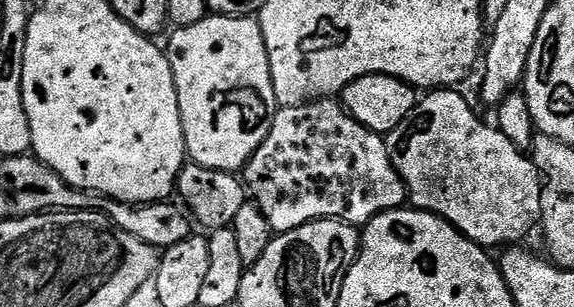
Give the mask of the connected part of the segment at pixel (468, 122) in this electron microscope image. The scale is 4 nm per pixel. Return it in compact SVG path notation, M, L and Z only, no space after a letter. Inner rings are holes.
M455 89L432 90L427 93L425 98L417 99L414 110L410 110L410 114L406 114L406 118L402 118L402 122L398 122L398 126L394 126L394 130L390 130L386 134L384 145L390 154L390 162L394 166L394 170L398 170L398 174L402 178L405 188L408 189L408 195L411 203L415 207L425 211L434 212L437 216L443 217L448 223L459 229L464 236L470 238L475 244L483 248L491 248L490 246L512 246L521 243L535 226L541 221L541 190L543 188L543 177L537 170L537 166L533 163L531 157L528 157L520 148L514 146L512 142L504 134L500 132L495 125L486 124L474 112L469 102Z

